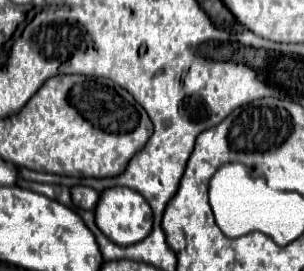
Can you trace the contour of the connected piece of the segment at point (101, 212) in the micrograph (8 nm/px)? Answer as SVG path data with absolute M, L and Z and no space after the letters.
M116 186L100 192L100 200L94 210L94 222L112 242L120 246L130 246L130 244L136 244L138 240L144 240L150 234L152 212L146 200L138 192L124 186Z

